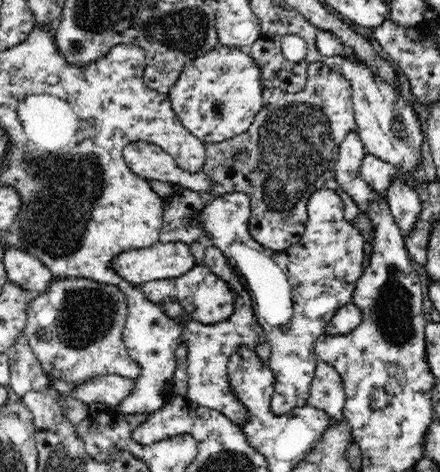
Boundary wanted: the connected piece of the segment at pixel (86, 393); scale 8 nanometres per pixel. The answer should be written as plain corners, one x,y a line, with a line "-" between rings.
100,375
98,378
87,380
81,386
74,386
74,383
49,378
49,388
53,388
62,396
81,400
84,404
90,405
93,402
108,404
115,411
134,388
134,379
120,375

